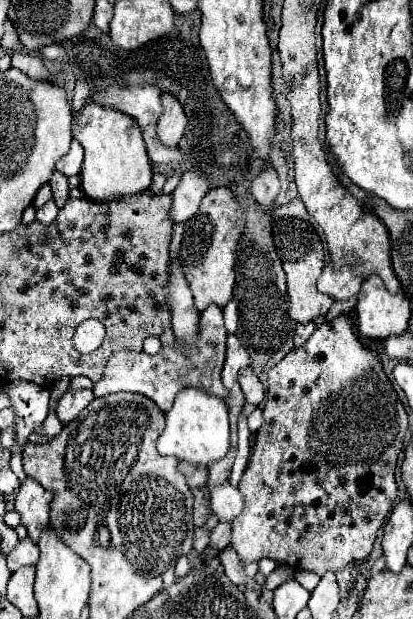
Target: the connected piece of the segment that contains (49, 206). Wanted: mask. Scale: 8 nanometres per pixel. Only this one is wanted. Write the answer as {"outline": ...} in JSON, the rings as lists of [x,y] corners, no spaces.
{"outline":[[[49,200],[43,208],[39,208],[37,210],[37,220],[39,222],[43,222],[43,224],[51,224],[55,218],[57,218],[57,206],[55,206],[55,202],[53,200]]]}

